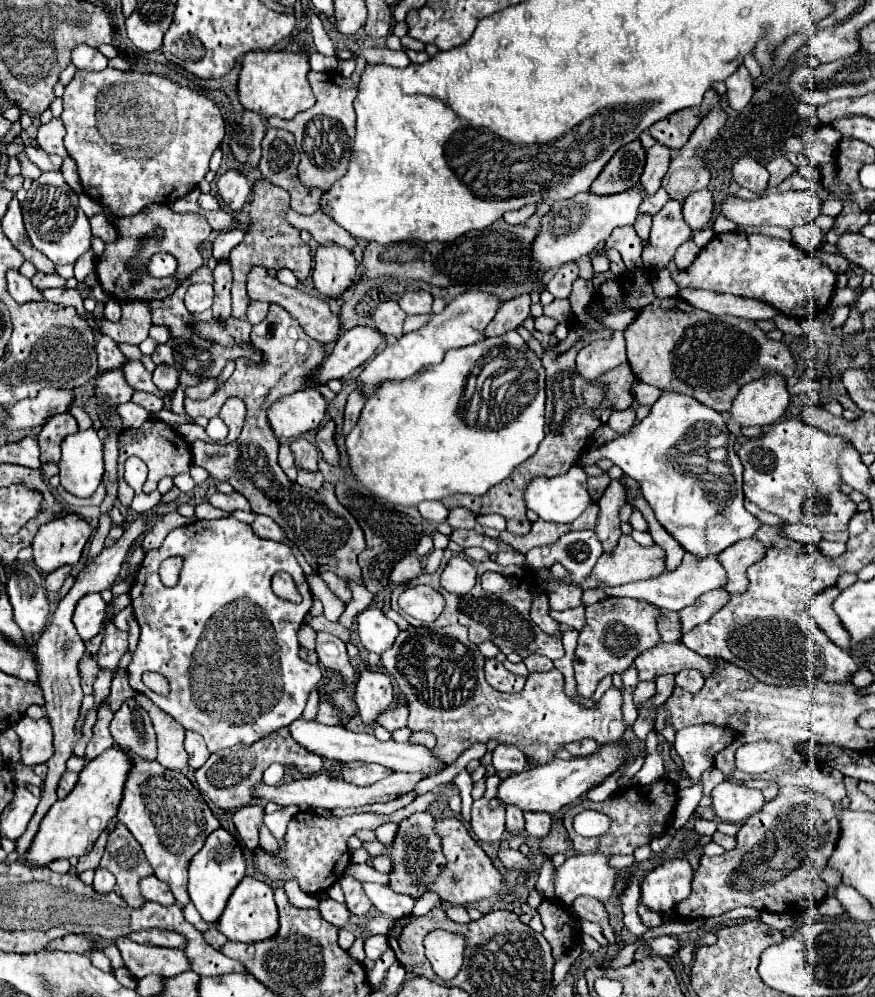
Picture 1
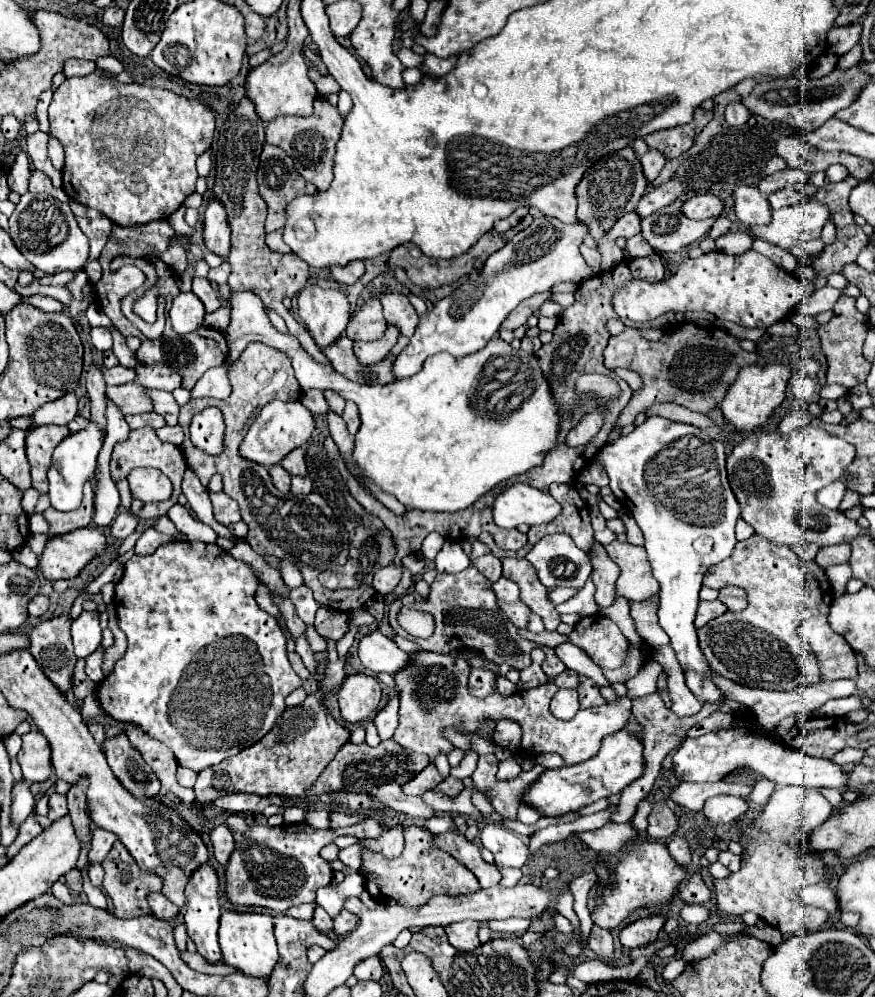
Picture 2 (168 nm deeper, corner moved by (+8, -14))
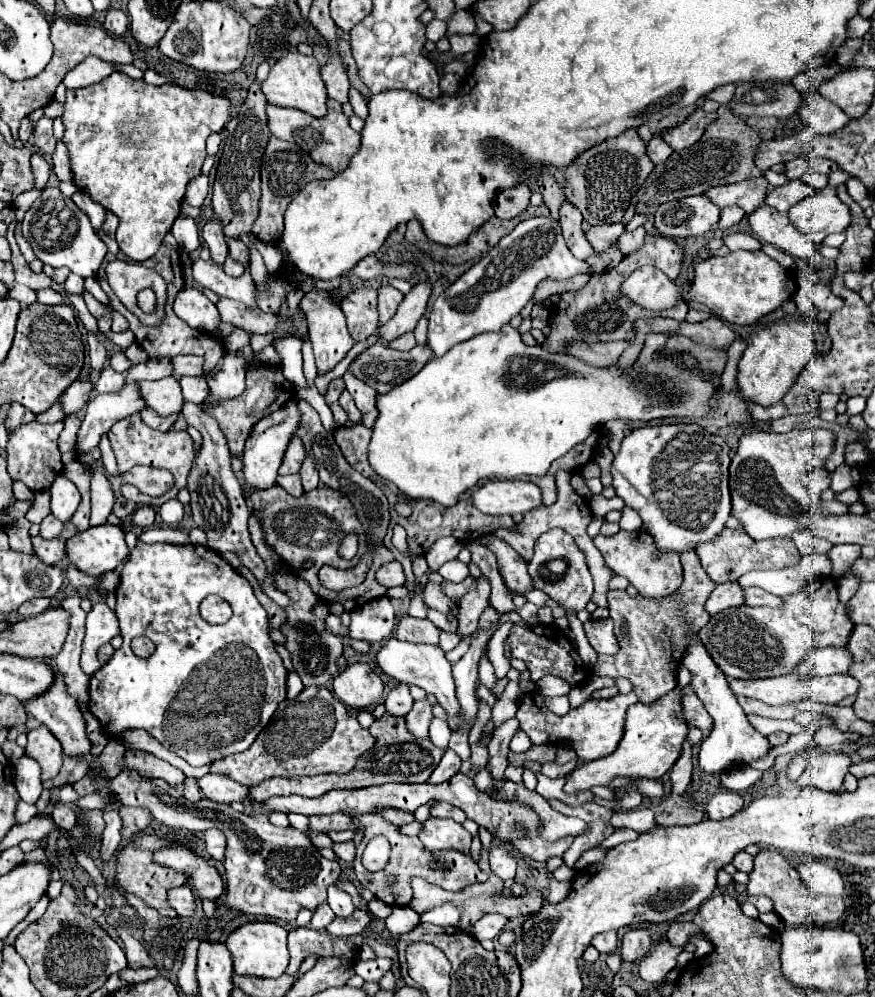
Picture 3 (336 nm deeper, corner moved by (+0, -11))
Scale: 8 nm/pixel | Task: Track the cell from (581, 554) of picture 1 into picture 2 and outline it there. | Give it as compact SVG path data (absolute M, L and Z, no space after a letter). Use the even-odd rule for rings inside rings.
M545 535L527 553L527 561L537 569L539 581L547 587L581 589L591 573L591 561L569 535Z

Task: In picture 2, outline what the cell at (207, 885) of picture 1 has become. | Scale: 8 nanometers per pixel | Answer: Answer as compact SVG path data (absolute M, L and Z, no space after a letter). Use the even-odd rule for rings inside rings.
M209 863L201 865L191 881L187 883L185 889L187 895L187 913L185 913L185 925L187 925L187 935L193 939L197 945L197 953L205 957L207 963L219 963L221 961L221 949L217 941L217 929L219 929L219 917L221 917L221 907L219 907L219 879Z

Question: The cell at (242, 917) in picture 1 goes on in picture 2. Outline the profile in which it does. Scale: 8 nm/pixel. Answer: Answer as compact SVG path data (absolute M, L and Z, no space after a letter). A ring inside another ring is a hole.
M223 911L219 925L219 945L223 951L223 963L251 977L267 979L279 959L275 935L273 935L273 919L269 915Z

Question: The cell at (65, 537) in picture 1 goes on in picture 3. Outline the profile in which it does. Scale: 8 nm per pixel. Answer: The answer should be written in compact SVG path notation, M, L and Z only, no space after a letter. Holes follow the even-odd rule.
M101 524L77 532L67 540L67 560L81 572L97 576L117 568L127 556L125 534L121 526Z

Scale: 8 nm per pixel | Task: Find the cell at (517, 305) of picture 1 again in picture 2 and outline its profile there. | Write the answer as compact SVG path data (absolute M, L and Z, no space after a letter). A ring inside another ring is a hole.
M545 291L545 293L537 293L537 295L533 295L533 297L529 297L529 299L525 299L525 301L521 301L515 309L513 309L513 313L505 319L505 323L501 325L501 327L505 327L505 329L517 329L517 327L521 327L521 325L525 325L527 323L527 319L529 319L529 315L533 315L533 313L537 313L539 311L539 307L545 303L545 301L549 301L551 299L551 291Z

